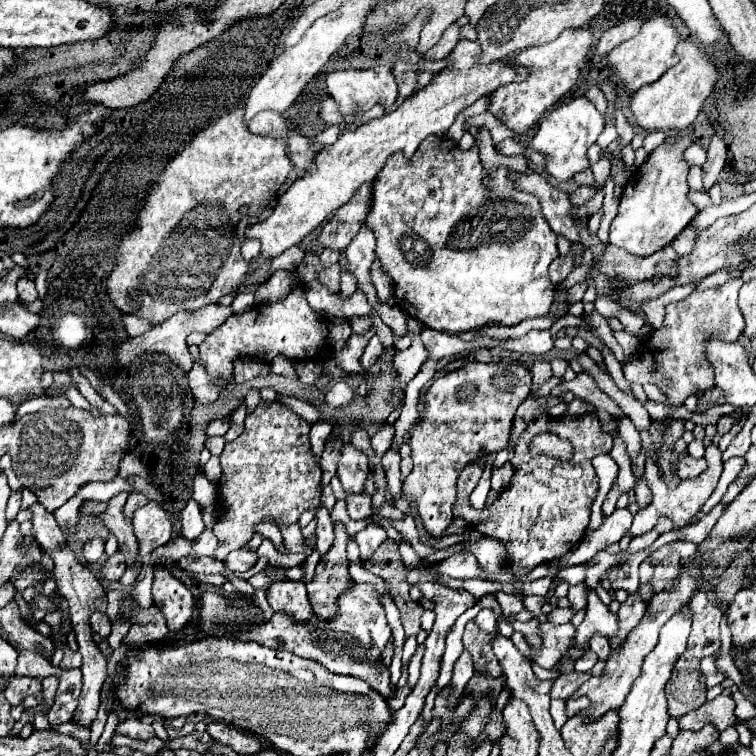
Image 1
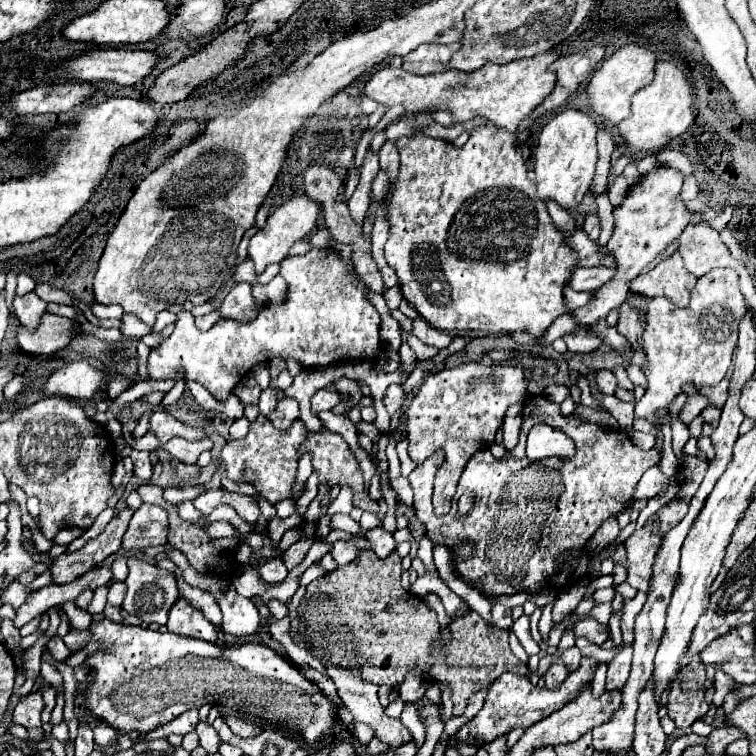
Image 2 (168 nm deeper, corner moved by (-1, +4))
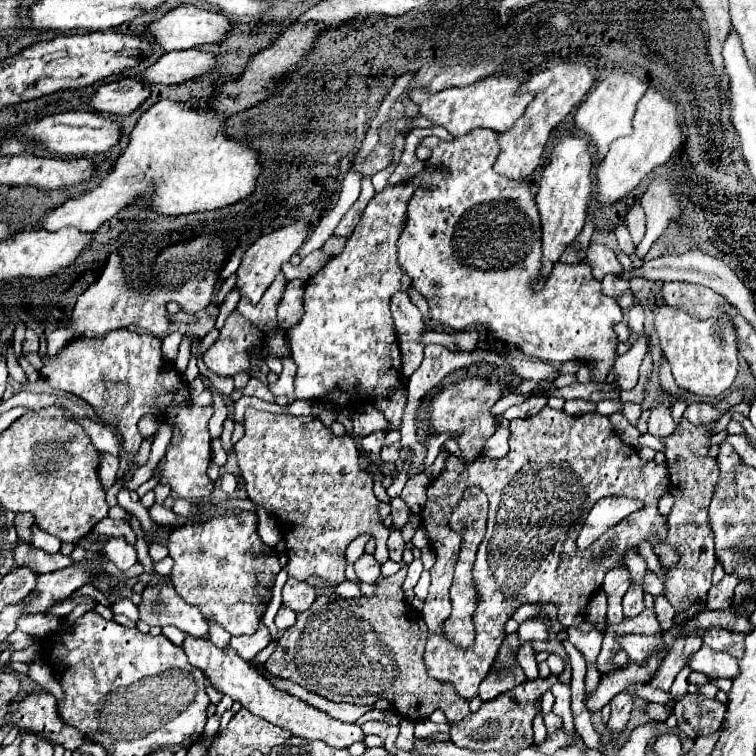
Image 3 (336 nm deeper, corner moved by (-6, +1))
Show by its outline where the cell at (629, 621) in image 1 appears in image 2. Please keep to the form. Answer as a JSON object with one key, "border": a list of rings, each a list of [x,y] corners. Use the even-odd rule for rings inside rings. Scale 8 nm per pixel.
{"border":[[[621,642],[619,646],[615,646],[615,656],[609,662],[609,672],[607,672],[607,688],[621,688],[629,676],[629,668],[631,668],[631,654],[633,648],[631,644]]]}

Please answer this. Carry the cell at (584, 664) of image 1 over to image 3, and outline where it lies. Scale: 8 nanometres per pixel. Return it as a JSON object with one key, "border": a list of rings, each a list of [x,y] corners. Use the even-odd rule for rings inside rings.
{"border":[[[558,682],[554,684],[551,688],[551,691],[555,697],[552,712],[562,718],[563,727],[567,733],[572,733],[575,731],[573,715],[570,709],[571,704],[570,687],[571,687],[570,685]]]}

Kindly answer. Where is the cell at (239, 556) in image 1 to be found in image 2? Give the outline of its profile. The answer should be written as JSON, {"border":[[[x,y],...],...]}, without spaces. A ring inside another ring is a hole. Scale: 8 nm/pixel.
{"border":[[[259,558],[259,560],[255,560],[255,564],[251,564],[251,568],[259,574],[261,580],[271,582],[271,584],[281,582],[287,576],[287,568],[283,566],[283,562],[279,558],[271,558],[271,560]]]}

